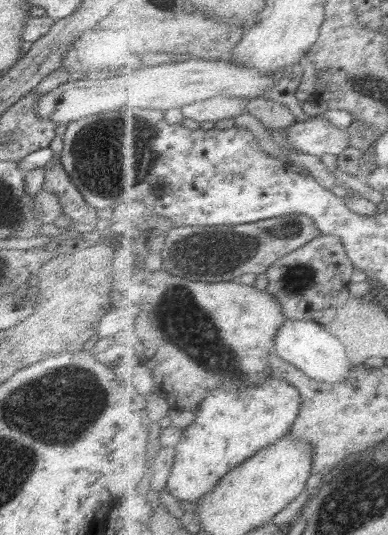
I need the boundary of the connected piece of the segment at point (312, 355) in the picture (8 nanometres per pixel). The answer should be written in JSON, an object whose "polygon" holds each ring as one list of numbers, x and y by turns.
{"polygon":[[293,320,280,329,276,338,277,353,285,360,304,370,311,378,323,382,339,383,352,376,355,365,351,362,345,344,327,328,313,320]]}

